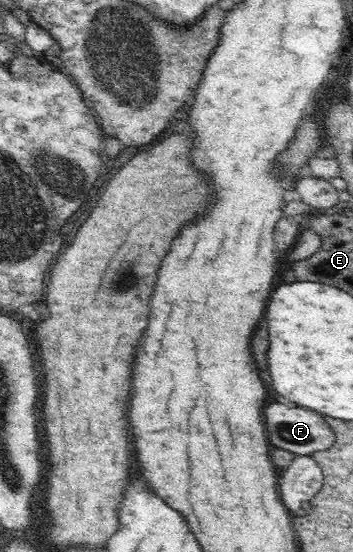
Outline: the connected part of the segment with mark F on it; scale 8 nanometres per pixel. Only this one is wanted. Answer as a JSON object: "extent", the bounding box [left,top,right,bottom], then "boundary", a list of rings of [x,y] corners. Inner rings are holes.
{"extent":[263,403,335,456],"boundary":[[[272,403],[263,413],[266,435],[272,447],[280,448],[295,455],[310,456],[314,452],[324,451],[335,443],[335,433],[332,427],[314,411],[292,409],[280,403]]]}

